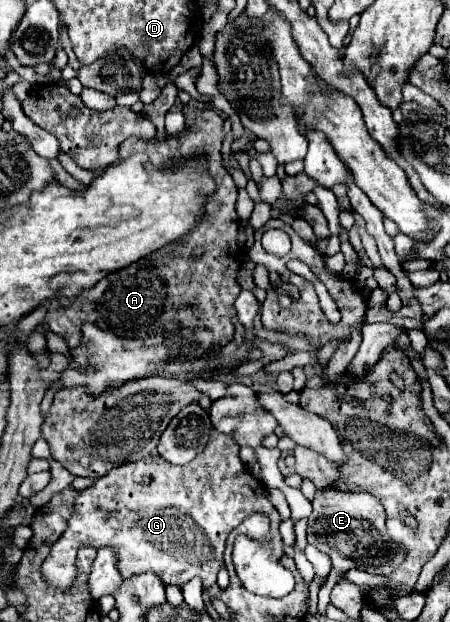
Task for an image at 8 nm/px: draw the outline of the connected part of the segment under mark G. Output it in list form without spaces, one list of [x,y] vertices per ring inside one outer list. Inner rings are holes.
[[[212,430],[204,452],[186,464],[186,468],[174,468],[154,454],[112,468],[106,476],[94,480],[76,496],[74,514],[68,518],[66,532],[42,564],[44,580],[52,586],[72,586],[76,552],[84,546],[94,546],[114,548],[118,572],[122,572],[124,578],[152,570],[166,586],[184,586],[190,578],[200,576],[204,588],[208,588],[216,582],[216,572],[222,566],[228,534],[254,512],[262,512],[270,518],[274,554],[284,556],[278,532],[280,516],[266,498],[262,482],[254,478],[238,458],[238,450],[240,446],[232,436]],[[144,476],[150,478],[148,484],[142,484]]]

